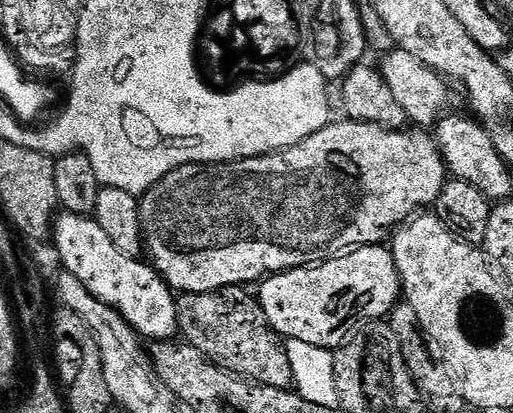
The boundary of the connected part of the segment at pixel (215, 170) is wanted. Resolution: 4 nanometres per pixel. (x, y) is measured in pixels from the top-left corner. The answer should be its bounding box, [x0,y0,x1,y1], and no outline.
[139,120,449,293]

